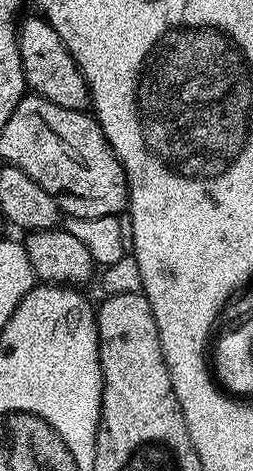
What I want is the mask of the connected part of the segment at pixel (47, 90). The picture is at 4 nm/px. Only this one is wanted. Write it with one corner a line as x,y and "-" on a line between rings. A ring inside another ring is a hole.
25,18
18,27
20,60
27,90
33,95
42,96
46,101
54,101
54,105
62,105
62,109
88,111
90,96
84,74
78,69
74,57
66,49
62,37
58,37
58,33
54,33
54,29
48,24
47,19
35,18
28,20

